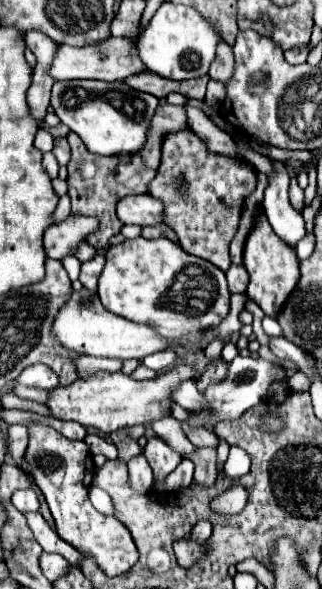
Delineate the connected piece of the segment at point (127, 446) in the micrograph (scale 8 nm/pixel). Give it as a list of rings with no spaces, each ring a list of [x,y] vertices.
[[[112,432],[110,436],[112,436],[114,446],[118,448],[118,460],[128,462],[130,458],[134,458],[134,456],[138,456],[142,452],[142,448],[138,446],[138,442],[132,440],[132,438],[128,438],[128,436],[124,436],[122,432]]]

